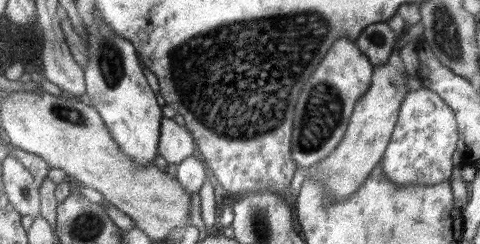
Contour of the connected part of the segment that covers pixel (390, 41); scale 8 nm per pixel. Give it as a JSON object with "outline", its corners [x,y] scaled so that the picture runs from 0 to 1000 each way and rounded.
{"outline":[[[806,90],[767,102],[740,160],[742,193],[775,258],[777,275],[800,266],[819,217],[825,152]]]}

